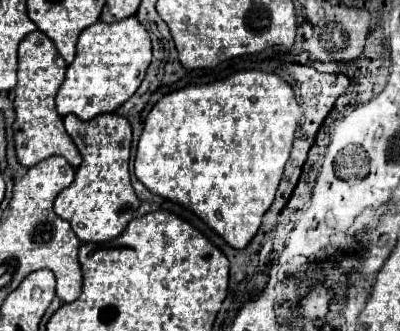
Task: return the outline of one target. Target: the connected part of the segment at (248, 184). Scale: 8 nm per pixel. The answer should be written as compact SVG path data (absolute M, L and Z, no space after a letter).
M240 70L224 80L216 80L212 84L204 84L204 86L186 86L180 90L174 90L166 96L162 96L154 108L150 110L146 122L144 122L144 130L138 142L138 150L136 150L136 160L134 160L134 174L138 176L138 180L154 194L168 198L176 204L182 204L186 208L190 208L194 214L198 214L212 230L216 230L232 248L244 248L258 232L260 222L264 212L270 208L276 188L282 180L282 172L284 172L284 164L288 160L290 148L292 148L292 140L294 140L294 132L298 126L298 102L294 96L292 86L282 80L278 74L274 72L262 72L262 70Z

